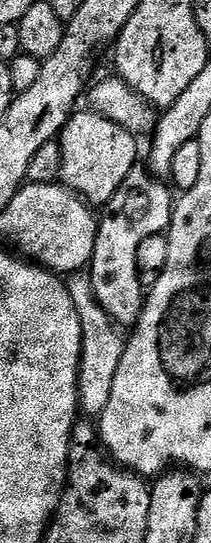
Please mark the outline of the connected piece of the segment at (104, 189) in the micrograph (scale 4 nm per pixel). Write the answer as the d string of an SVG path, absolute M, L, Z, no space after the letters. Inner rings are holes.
M75 112L69 122L61 129L59 141L63 152L63 168L59 179L60 185L74 190L94 208L104 208L119 192L119 184L127 180L127 175L138 165L138 139L127 128L111 124L103 116L92 112Z

